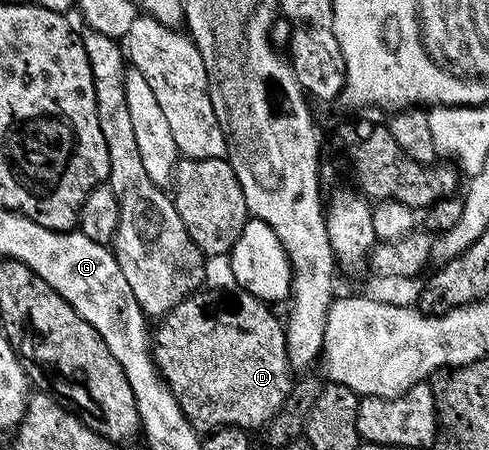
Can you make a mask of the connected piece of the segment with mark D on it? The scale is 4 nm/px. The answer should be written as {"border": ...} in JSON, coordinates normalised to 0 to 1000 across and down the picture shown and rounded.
{"border":[[[401,649],[389,653],[382,662],[372,662],[368,671],[344,689],[333,700],[325,724],[315,727],[313,733],[313,793],[317,800],[317,813],[325,822],[327,836],[333,838],[333,847],[342,851],[342,860],[350,864],[350,871],[362,898],[370,907],[370,916],[378,916],[382,931],[397,942],[399,953],[409,960],[429,960],[434,956],[446,956],[452,947],[485,947],[491,956],[507,960],[519,958],[519,947],[530,951],[544,949],[546,940],[560,929],[562,920],[577,907],[579,891],[589,871],[593,871],[599,856],[599,824],[591,800],[587,798],[587,736],[581,718],[560,698],[556,682],[548,673],[540,671],[534,662],[521,662],[503,649],[481,649],[472,662],[472,680],[464,671],[448,671],[448,662],[440,653],[415,653],[417,649]]]}

